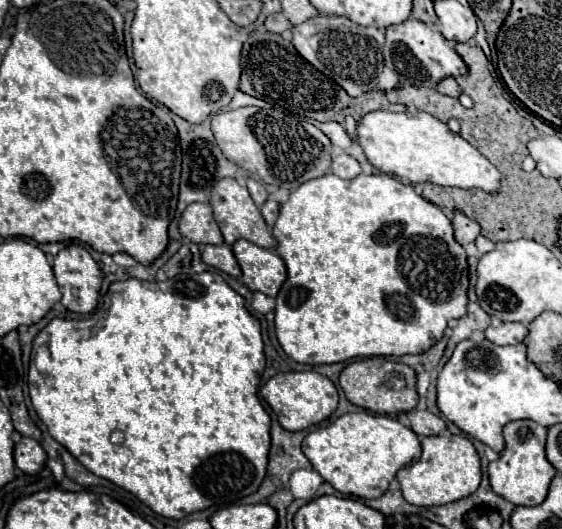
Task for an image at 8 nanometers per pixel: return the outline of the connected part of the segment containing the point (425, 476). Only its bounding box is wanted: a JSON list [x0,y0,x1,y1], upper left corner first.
[398,432,482,506]

